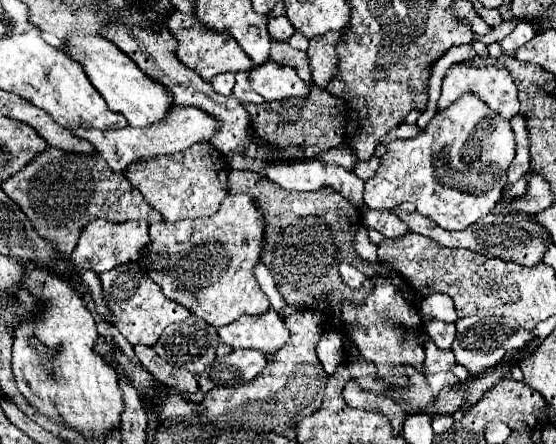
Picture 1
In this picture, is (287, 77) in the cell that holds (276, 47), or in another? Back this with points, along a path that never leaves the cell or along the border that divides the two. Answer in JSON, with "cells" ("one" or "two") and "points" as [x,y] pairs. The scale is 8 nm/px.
{"cells":"two","points":[[270,59],[283,66],[294,68],[297,74],[310,85]]}

